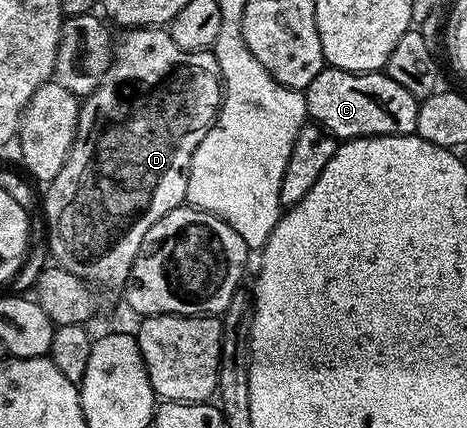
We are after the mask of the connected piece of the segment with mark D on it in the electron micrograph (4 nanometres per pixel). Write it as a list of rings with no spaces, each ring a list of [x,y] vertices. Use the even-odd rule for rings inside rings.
[[[136,26],[124,29],[120,34],[123,35],[120,38],[118,35],[113,46],[113,61],[109,72],[105,72],[98,88],[82,99],[79,108],[79,123],[71,151],[61,172],[57,172],[52,182],[46,183],[47,195],[44,198],[42,195],[41,206],[43,202],[43,214],[47,217],[47,246],[55,257],[52,259],[69,272],[73,272],[78,278],[85,279],[86,282],[92,284],[104,282],[107,286],[120,285],[119,287],[122,287],[131,277],[131,269],[137,260],[141,240],[145,240],[145,232],[149,232],[149,228],[153,228],[153,224],[157,224],[161,216],[173,212],[173,208],[187,202],[187,177],[193,160],[193,152],[197,152],[197,144],[205,140],[205,136],[211,130],[211,125],[215,123],[215,117],[219,114],[219,107],[223,105],[223,73],[211,50],[180,48],[166,29],[158,26]]]

